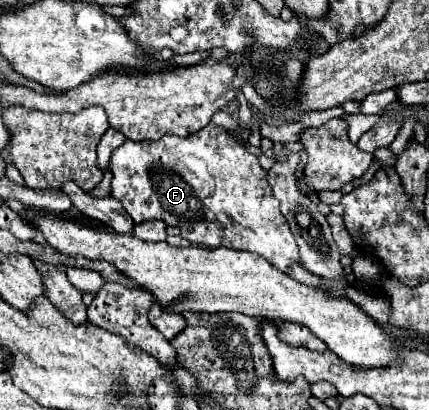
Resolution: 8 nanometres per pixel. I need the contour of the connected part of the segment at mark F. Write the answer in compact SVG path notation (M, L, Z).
M208 123L204 129L188 137L166 135L158 141L140 143L126 139L124 145L114 149L110 157L110 169L114 173L112 197L122 203L134 223L160 219L166 225L180 227L182 237L194 245L254 251L292 279L312 287L320 287L320 277L304 271L304 267L298 263L298 247L294 235L288 227L288 221L284 221L280 207L272 197L272 191L268 189L266 171L260 167L258 157L244 145L240 145L224 127Z

